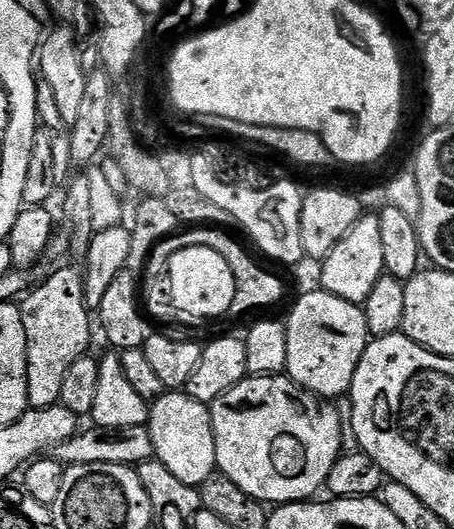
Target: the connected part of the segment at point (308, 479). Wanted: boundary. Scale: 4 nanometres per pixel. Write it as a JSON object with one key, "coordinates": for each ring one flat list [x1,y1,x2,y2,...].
{"coordinates":[[286,374,277,376,253,376,248,375,247,379,242,380,237,386,233,386,225,394,221,394,221,398,217,398,209,406,211,410,211,421,213,422,213,438,215,439,215,449,217,450,217,458,215,459,218,471,224,476,228,476,233,482,237,482,237,486,241,486,241,490,245,490,245,494,249,494,253,498,263,501,268,506,278,506,281,504,293,504,296,502,307,502,320,491,324,491,329,474,333,470,333,466,338,462,343,448,343,428,345,432,345,420,339,417,339,412,334,408,334,403,327,402,324,408,319,408,320,401,316,399,310,392,304,392,299,385,291,381,291,377]]}

